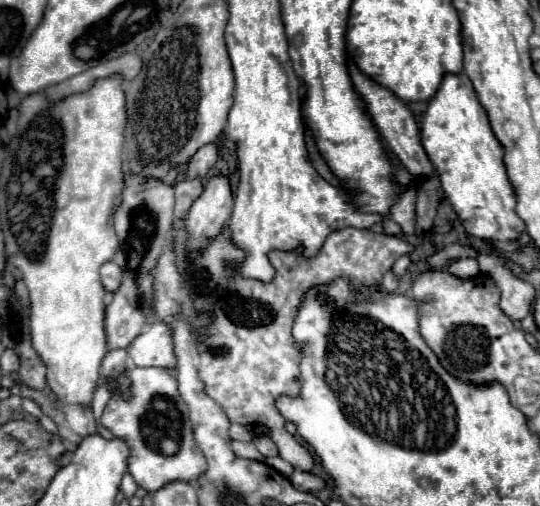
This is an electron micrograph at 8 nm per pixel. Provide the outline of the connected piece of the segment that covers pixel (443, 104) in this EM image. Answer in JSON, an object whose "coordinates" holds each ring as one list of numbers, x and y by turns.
{"coordinates":[[448,73,430,99,422,121,422,145,442,181,444,195,460,217,464,229,480,239,508,241,524,231,516,215,516,195,502,163,502,145,494,137,486,109,480,105,470,79,464,73]]}

